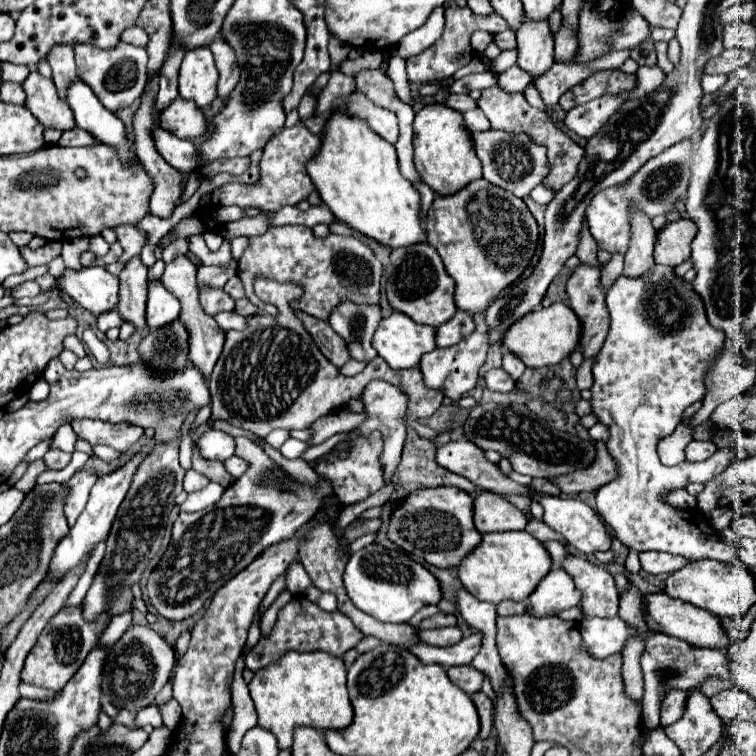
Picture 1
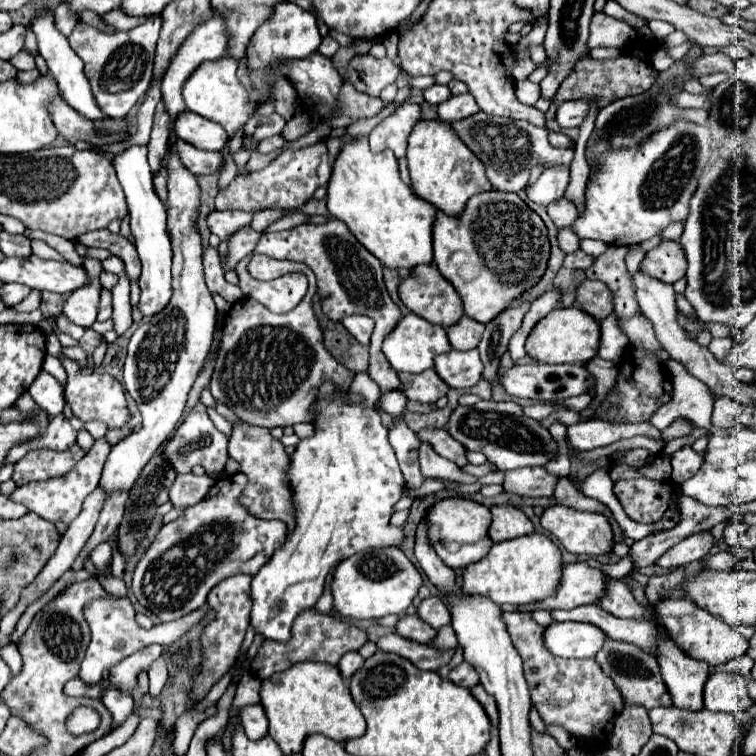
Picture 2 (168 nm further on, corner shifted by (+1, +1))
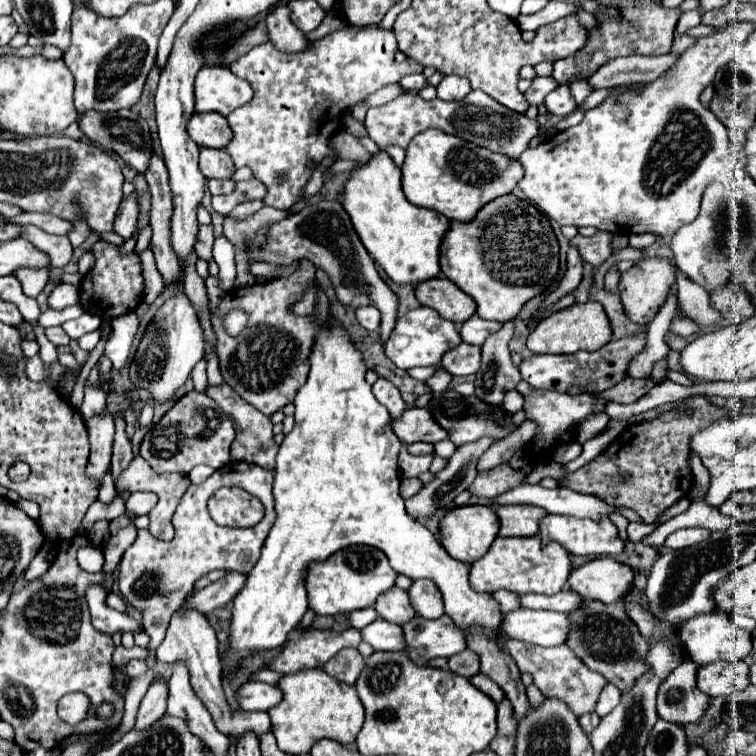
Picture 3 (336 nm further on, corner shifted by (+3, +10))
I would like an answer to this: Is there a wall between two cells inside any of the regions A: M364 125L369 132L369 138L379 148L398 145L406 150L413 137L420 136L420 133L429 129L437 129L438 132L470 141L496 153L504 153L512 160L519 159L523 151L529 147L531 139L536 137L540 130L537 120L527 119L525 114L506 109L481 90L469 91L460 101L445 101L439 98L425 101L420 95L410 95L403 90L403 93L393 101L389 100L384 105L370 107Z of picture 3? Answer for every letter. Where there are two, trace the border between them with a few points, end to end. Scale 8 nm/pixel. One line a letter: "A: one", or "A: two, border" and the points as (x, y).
A: one

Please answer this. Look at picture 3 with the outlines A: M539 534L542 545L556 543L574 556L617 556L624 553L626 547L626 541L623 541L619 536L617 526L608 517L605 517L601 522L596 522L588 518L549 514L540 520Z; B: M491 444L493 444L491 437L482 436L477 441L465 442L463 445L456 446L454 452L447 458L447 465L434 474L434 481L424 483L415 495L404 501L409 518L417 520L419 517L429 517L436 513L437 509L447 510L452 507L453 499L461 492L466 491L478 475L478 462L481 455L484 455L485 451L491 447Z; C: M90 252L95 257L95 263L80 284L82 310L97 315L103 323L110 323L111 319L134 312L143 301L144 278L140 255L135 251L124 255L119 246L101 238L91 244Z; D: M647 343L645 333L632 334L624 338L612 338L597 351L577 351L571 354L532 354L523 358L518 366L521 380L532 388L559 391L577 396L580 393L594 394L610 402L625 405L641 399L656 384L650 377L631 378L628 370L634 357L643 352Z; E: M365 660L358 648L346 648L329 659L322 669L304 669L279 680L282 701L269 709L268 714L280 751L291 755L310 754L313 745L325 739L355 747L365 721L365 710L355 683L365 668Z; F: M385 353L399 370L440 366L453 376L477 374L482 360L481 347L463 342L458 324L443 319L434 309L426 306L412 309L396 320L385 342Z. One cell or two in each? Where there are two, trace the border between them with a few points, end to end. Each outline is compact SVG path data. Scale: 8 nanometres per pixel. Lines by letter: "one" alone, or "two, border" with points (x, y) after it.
A: one
B: one
C: one
D: two, border (628, 376), (609, 388), (593, 393)
E: two, border (322, 669), (334, 678), (354, 686)
F: two, border (463, 342), (452, 348), (440, 360), (440, 365)

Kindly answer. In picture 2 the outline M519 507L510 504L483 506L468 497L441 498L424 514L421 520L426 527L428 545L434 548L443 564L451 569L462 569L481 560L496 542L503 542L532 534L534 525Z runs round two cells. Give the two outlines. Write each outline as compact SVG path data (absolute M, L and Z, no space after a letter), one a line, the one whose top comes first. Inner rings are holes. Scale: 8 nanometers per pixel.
M468 497L441 498L424 514L421 520L426 527L428 545L434 548L443 564L451 569L462 569L481 560L494 544L488 534L492 515L489 508Z
M493 504L489 506L489 511L492 520L488 526L488 534L493 543L534 532L532 521L519 507L510 504Z

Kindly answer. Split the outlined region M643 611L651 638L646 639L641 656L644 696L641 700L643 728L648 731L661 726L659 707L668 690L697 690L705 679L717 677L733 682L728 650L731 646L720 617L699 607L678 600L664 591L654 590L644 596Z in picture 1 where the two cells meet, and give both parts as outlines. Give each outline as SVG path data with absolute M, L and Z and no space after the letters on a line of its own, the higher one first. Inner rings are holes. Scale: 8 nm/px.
M654 590L644 596L643 611L649 632L664 633L691 643L693 647L721 648L729 650L731 646L726 631L720 625L720 617L699 607L678 600L664 591Z
M651 632L651 638L646 639L644 652L641 656L641 670L644 678L644 696L641 700L641 719L643 728L648 731L661 726L659 722L659 707L663 694L668 690L697 690L705 679L717 677L733 682L728 650L721 648L693 647L683 639L677 639L664 633Z

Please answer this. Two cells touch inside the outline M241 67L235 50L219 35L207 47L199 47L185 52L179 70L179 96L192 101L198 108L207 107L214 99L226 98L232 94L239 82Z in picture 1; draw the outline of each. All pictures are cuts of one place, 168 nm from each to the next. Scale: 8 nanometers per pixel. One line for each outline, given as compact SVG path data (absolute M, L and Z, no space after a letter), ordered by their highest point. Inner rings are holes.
M219 35L210 43L216 69L219 73L217 82L217 95L220 98L226 98L232 94L233 89L239 82L241 76L241 67L238 64L235 50L229 43Z
M209 46L185 52L179 70L179 96L181 99L194 102L198 108L207 107L219 97L217 95L218 81L219 73Z

